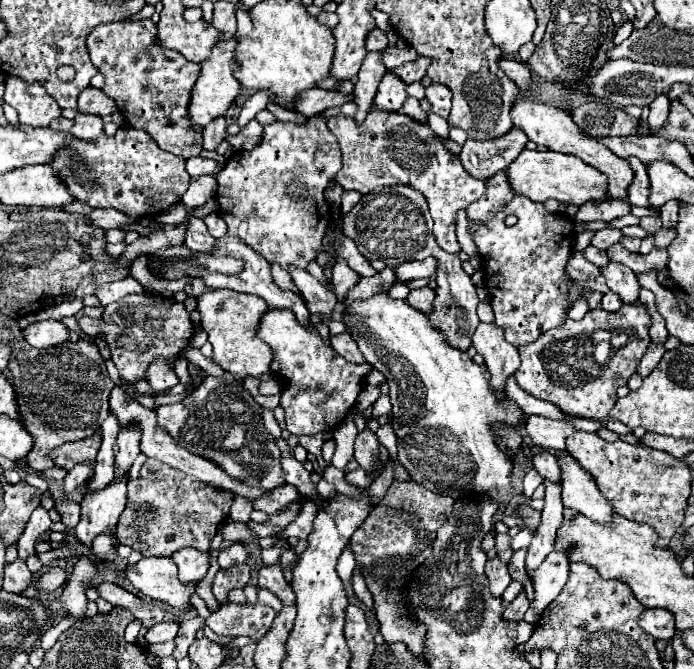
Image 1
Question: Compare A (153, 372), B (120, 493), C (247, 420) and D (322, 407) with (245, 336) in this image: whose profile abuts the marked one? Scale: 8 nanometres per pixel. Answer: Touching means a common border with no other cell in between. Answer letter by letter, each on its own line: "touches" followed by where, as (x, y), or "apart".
A: apart
B: apart
C: touches (230, 374)
D: touches (264, 341)

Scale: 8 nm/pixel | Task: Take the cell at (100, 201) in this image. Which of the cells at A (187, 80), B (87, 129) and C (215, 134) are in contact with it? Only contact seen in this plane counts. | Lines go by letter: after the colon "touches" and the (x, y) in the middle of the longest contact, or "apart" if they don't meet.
A: touches (157, 142)
B: touches (88, 141)
C: apart

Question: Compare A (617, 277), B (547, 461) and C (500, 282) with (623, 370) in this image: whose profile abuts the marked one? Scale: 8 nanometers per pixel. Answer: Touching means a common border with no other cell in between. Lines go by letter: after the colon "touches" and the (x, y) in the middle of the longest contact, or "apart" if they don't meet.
A: touches (630, 303)
B: apart
C: touches (543, 332)

